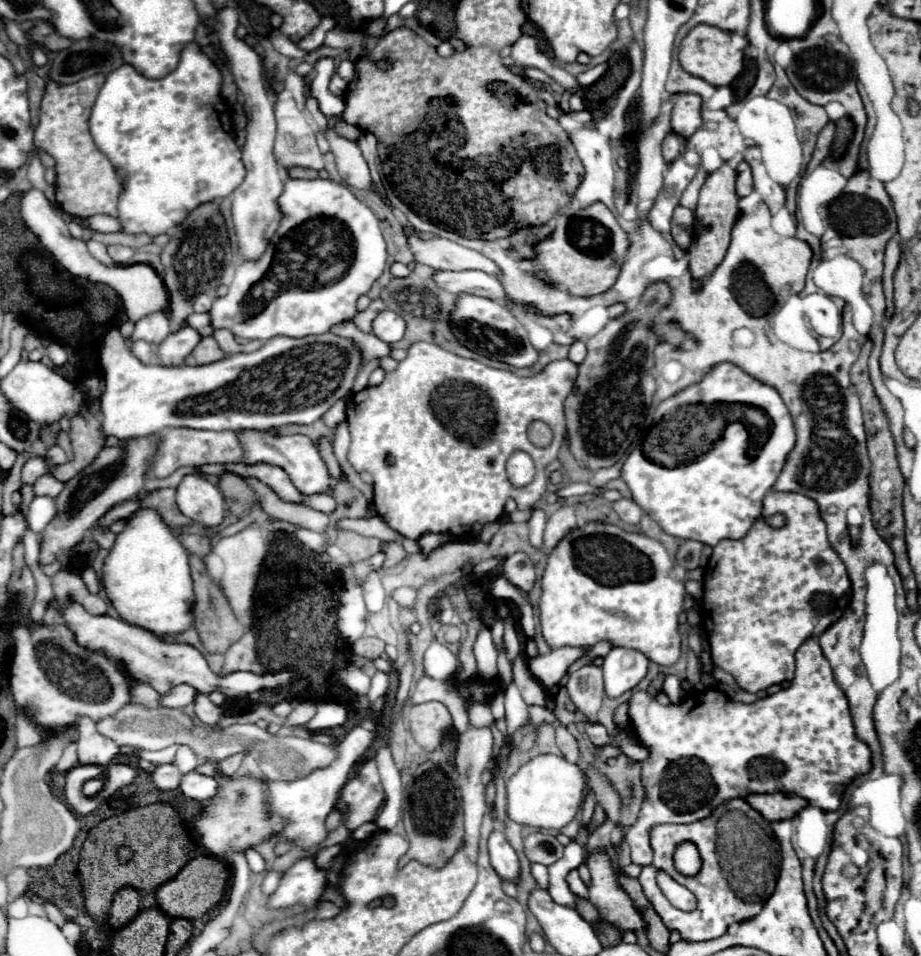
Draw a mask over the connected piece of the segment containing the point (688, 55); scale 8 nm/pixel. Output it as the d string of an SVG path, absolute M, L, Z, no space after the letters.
M699 24L681 40L679 64L683 64L685 72L691 72L693 76L703 76L703 80L707 80L709 84L729 86L737 78L737 74L743 70L743 54L731 48L729 32L715 26Z

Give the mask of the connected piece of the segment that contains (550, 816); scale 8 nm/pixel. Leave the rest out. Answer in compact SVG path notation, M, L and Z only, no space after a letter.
M539 754L523 764L509 780L507 780L507 816L525 826L533 828L563 828L569 824L577 808L581 806L581 794L587 790L587 782L581 770L567 762L563 756L555 754Z

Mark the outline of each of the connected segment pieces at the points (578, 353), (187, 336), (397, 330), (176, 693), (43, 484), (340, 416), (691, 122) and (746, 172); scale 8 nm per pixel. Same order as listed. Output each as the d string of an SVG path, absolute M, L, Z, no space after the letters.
M573 342L571 348L569 348L569 356L567 356L567 358L569 358L571 362L575 362L575 364L581 364L583 358L585 358L585 352L587 352L587 348L585 348L583 342Z
M183 326L179 332L169 334L159 346L157 346L157 364L163 366L181 366L183 358L191 354L191 350L199 344L201 336L189 326Z
M383 310L373 320L373 334L389 344L397 342L405 334L405 320L399 314L395 314L393 310Z
M179 684L175 688L171 688L171 692L167 692L167 696L161 696L161 706L169 706L169 708L185 708L189 704L193 704L197 690L189 684Z
M51 474L41 476L35 484L33 484L33 492L35 494L45 494L45 496L57 496L63 490L63 482L59 482L57 478L53 478Z
M339 400L339 404L333 404L325 414L323 414L323 422L329 428L335 428L341 420L345 420L345 402Z
M677 94L671 112L671 130L689 138L701 126L701 98L695 94Z
M739 162L739 166L735 168L737 172L737 196L747 196L753 192L753 176L751 176L751 168L747 162Z

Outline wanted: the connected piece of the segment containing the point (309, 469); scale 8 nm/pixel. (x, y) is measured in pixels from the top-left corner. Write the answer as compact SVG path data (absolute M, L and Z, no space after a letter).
M237 430L239 444L243 444L243 462L245 464L257 464L257 462L267 462L273 466L283 468L291 482L297 486L299 492L303 494L323 494L329 492L331 488L331 474L325 466L325 462L319 456L319 450L313 446L311 438L307 436L289 436L289 434L269 434L263 430Z

